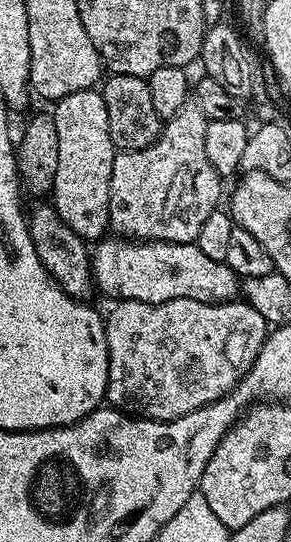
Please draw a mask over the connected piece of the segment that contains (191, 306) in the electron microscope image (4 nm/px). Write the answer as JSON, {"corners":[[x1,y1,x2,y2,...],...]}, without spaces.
{"corners":[[172,299,159,305,118,301,110,317,108,313,105,318,110,355,106,401,121,413,174,423,203,405,213,405,225,397,254,365,268,336,267,319,247,303,234,304,209,305,196,299]]}

